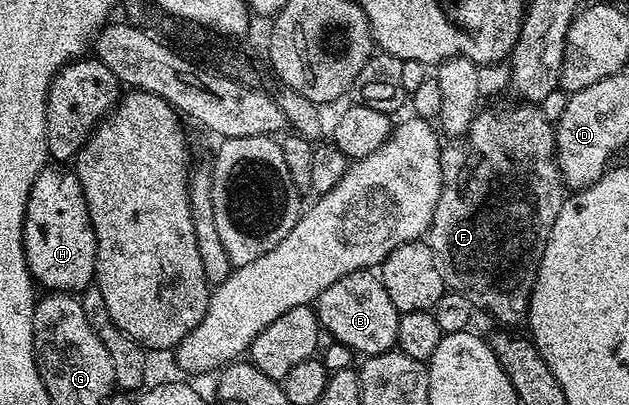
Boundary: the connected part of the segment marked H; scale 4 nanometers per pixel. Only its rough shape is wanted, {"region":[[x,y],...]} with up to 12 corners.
{"region":[[40,170],[27,269],[55,293],[95,277],[95,231],[70,170]]}

